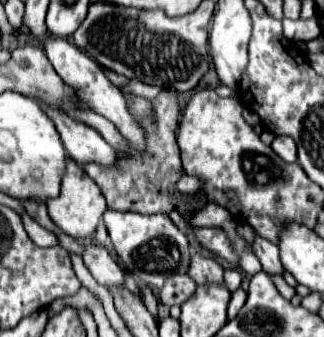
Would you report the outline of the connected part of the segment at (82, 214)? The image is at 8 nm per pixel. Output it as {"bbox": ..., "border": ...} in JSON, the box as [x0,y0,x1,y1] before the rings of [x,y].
{"bbox":[46,159,108,241],"border":[[[68,159],[68,167],[66,167],[66,173],[62,177],[62,191],[60,191],[60,197],[56,199],[50,199],[46,203],[48,207],[48,215],[50,219],[66,233],[70,235],[72,239],[78,239],[78,241],[86,241],[86,239],[92,239],[94,233],[96,233],[96,227],[104,215],[104,211],[108,209],[106,207],[106,199],[102,195],[102,191],[98,189],[98,185],[88,177],[84,175],[82,167],[78,163],[74,163],[72,159]]]}

